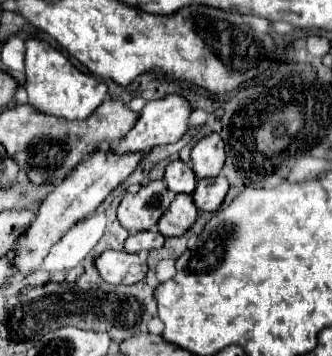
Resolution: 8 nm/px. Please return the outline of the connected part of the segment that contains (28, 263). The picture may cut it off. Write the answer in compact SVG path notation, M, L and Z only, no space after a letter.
M98 151L98 155L94 155L94 159L86 159L86 163L82 163L82 167L78 167L78 171L74 171L74 175L70 175L70 179L56 183L50 197L46 197L42 201L36 221L20 237L20 243L16 247L18 275L28 275L36 267L40 267L40 263L48 255L50 247L54 243L58 243L62 239L62 235L74 223L92 215L96 211L96 207L108 197L108 193L114 191L134 171L134 167L142 161L142 157L144 155L122 155L122 159L118 159L118 155L106 155L106 151Z

